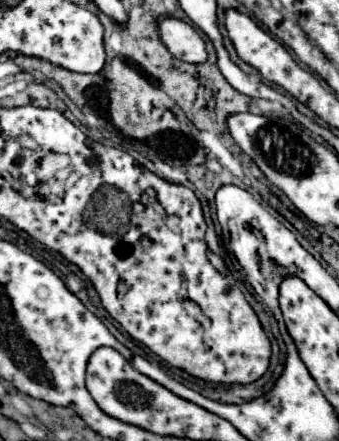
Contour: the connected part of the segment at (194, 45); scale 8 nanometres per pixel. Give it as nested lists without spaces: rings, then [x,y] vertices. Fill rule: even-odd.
[[[165,17],[159,21],[159,33],[163,45],[185,63],[205,63],[207,49],[201,35],[185,21]]]

